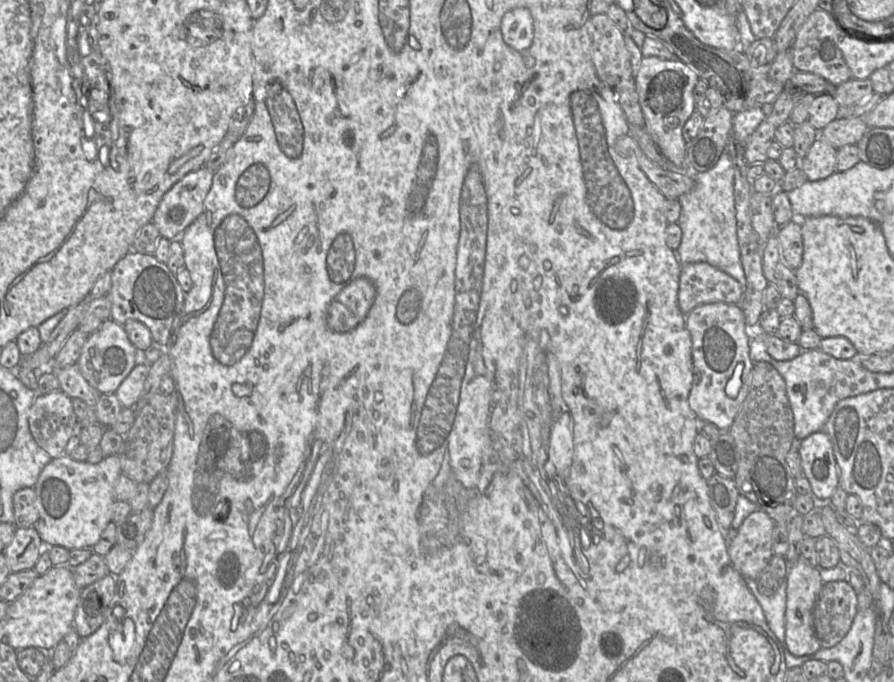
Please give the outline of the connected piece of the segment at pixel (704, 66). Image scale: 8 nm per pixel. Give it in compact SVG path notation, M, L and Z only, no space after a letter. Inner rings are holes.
M665 8L667 23L662 29L654 29L644 24L634 10L625 11L633 28L645 35L657 38L665 43L676 57L692 68L697 75L707 81L709 86L714 87L722 96L723 106L733 113L746 111L757 106L751 92L752 70L746 54L742 50L724 50L703 44L685 26L681 16L672 8Z

